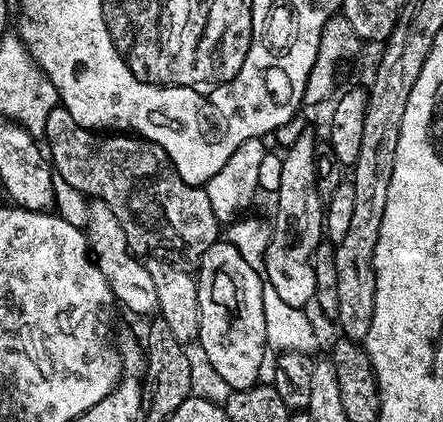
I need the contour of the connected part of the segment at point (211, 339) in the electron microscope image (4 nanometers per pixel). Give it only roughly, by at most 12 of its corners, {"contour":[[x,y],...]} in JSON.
{"contour":[[237,246],[197,267],[201,354],[231,389],[268,355],[264,281]]}

